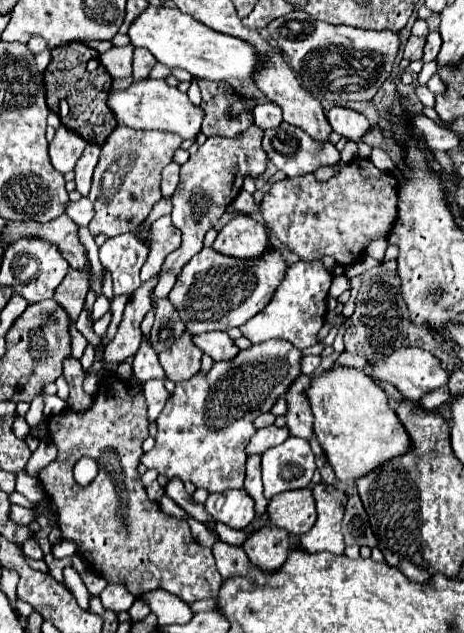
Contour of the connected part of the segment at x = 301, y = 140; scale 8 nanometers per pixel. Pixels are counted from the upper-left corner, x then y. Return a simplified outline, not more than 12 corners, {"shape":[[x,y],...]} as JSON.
{"shape":[[287,122],[265,130],[263,150],[289,178],[335,164],[339,150]]}

